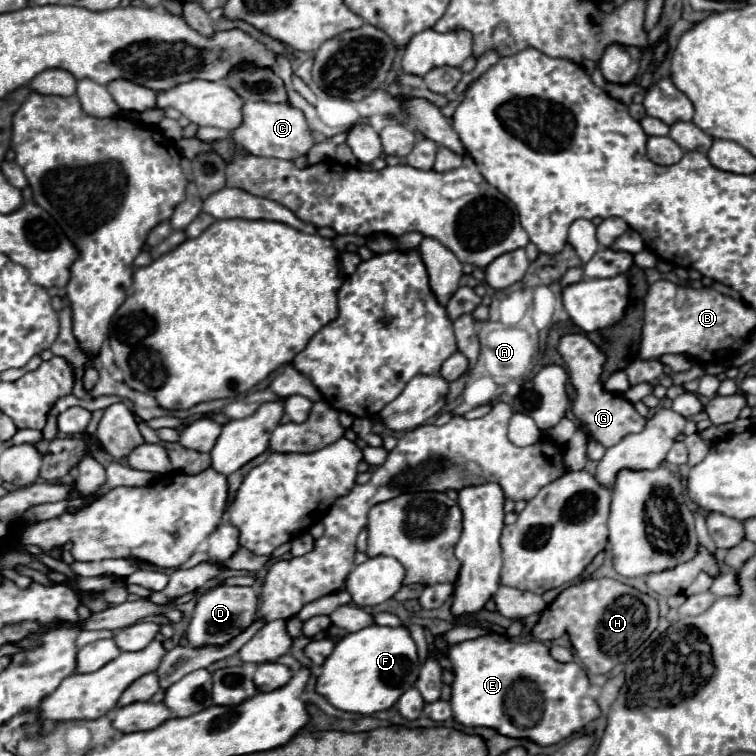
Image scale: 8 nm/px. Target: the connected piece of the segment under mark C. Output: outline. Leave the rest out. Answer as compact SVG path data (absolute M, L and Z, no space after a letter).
M246 101L242 107L242 123L234 131L230 131L230 135L236 145L244 147L252 155L288 161L306 155L314 145L314 135L300 109L292 105L272 105L266 101Z

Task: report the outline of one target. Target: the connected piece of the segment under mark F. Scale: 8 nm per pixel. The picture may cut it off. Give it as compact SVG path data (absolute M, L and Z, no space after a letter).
M364 627L340 639L334 651L322 663L322 673L316 679L316 691L336 709L360 715L390 709L398 697L408 691L420 673L416 643L404 627Z

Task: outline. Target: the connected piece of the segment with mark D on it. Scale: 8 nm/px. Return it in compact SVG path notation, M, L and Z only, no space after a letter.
M218 585L198 597L190 625L186 629L188 643L192 647L206 647L206 645L222 647L252 625L252 621L256 619L256 611L258 611L258 595L252 587Z

